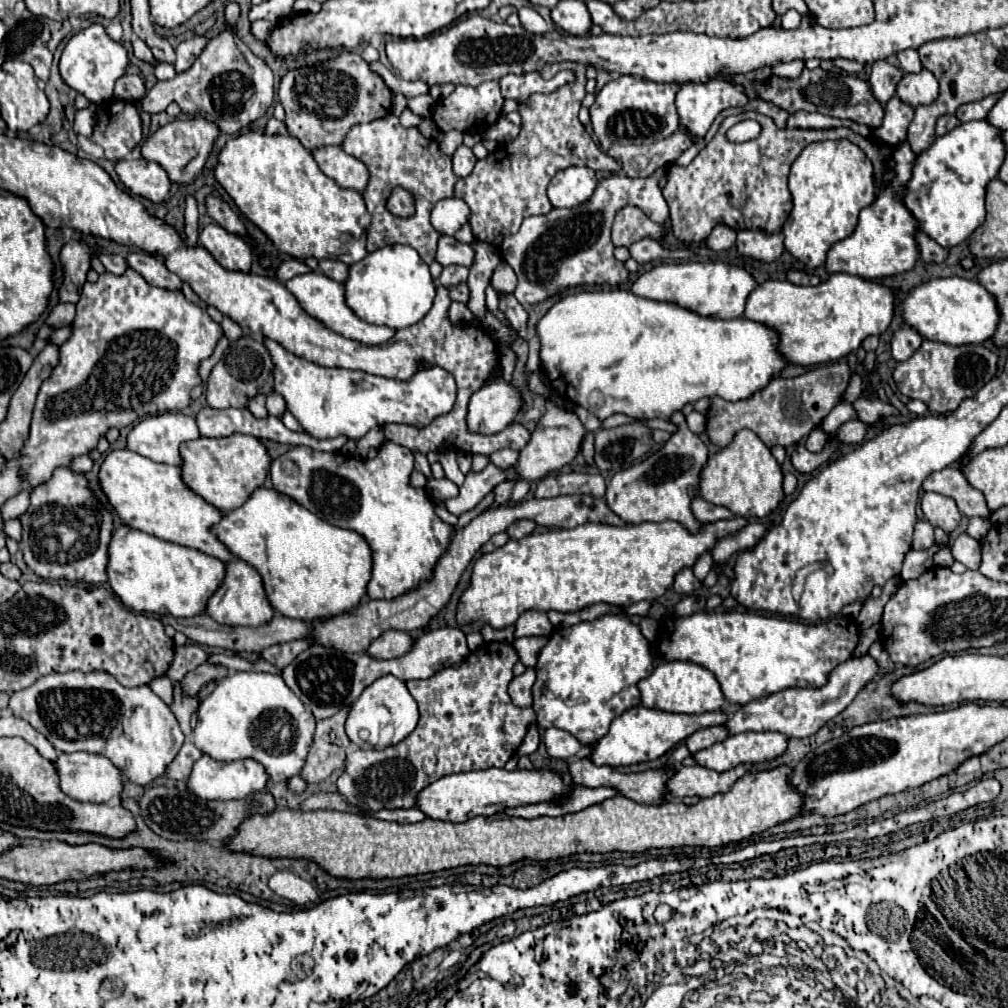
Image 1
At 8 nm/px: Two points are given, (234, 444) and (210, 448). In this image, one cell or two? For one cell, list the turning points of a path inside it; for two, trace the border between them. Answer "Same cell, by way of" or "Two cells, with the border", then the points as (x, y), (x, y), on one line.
Same cell, by way of (223, 452)

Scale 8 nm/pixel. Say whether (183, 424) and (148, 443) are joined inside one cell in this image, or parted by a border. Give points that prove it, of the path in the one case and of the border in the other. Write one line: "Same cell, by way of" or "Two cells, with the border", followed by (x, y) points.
Same cell, by way of (153, 426)

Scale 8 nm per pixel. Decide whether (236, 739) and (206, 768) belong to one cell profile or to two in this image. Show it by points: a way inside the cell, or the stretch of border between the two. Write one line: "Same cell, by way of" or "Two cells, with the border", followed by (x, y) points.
Two cells, with the border (204, 754), (210, 755), (213, 759), (217, 759), (217, 761), (236, 761), (253, 758), (265, 766), (270, 780)

